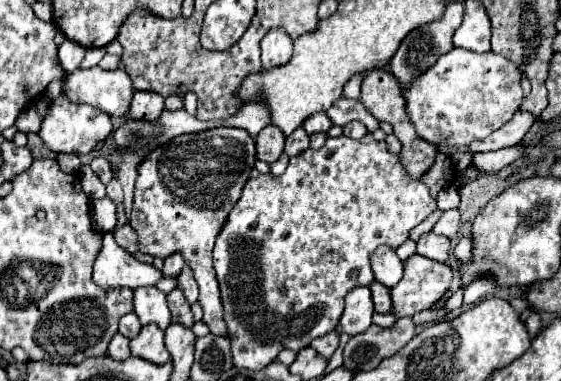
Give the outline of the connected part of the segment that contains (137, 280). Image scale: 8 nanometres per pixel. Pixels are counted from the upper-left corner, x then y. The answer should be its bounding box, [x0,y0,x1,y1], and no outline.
[94,232,160,288]

